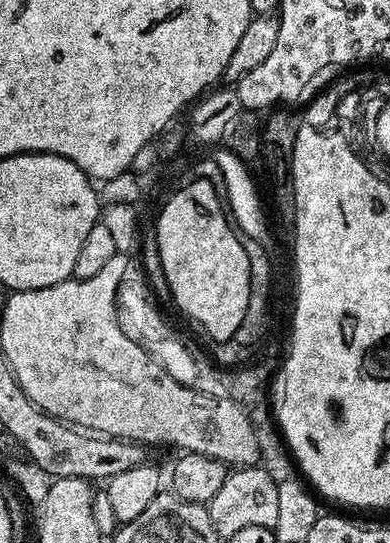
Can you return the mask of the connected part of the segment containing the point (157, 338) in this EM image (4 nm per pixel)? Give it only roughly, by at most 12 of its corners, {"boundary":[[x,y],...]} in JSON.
{"boundary":[[128,276],[117,288],[121,328],[177,384],[194,387],[190,348]]}

